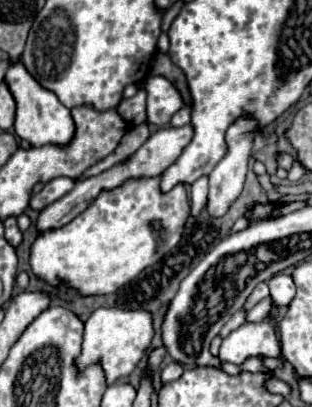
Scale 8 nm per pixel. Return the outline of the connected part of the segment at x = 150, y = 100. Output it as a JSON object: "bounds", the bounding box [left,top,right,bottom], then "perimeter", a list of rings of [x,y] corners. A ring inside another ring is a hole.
{"bounds":[145,75,183,127],"perimeter":[[[151,75],[145,81],[147,91],[147,123],[165,127],[169,125],[171,117],[183,107],[179,91],[161,75]]]}

